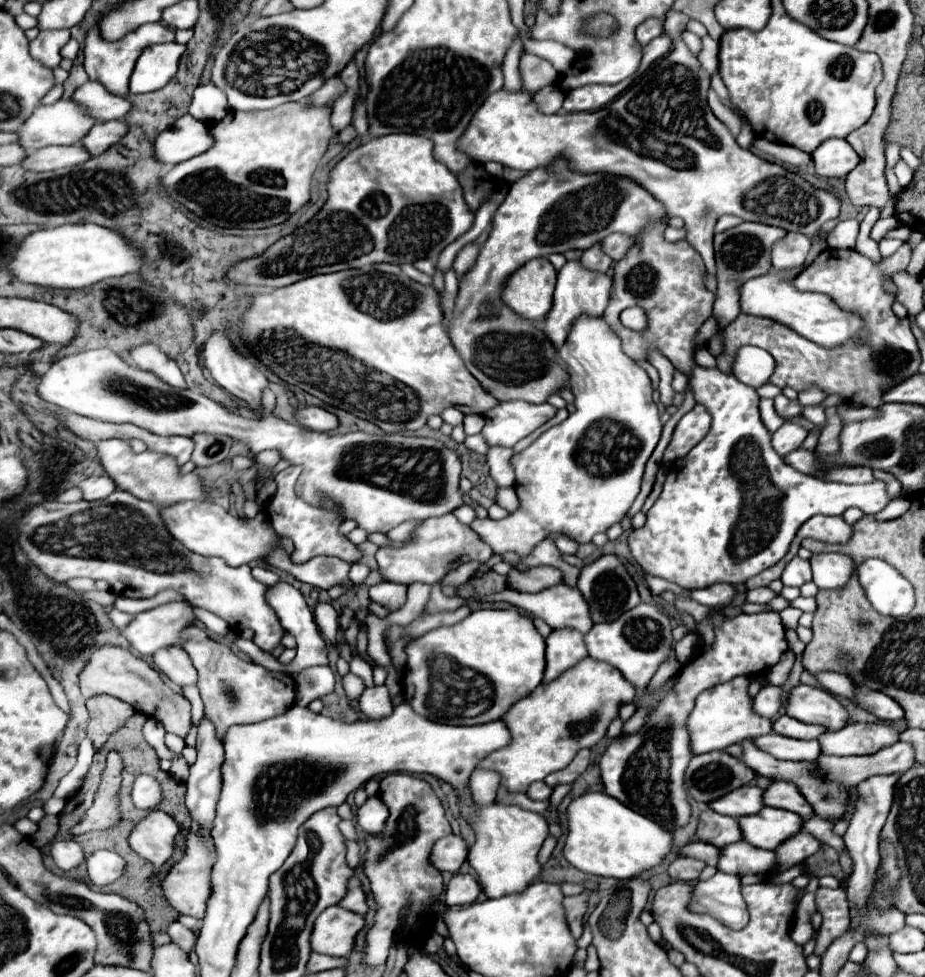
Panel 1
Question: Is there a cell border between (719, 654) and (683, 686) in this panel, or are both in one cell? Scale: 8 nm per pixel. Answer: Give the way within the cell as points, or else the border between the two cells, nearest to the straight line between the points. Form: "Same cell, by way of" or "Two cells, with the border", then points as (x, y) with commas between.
Same cell, by way of (726, 667)

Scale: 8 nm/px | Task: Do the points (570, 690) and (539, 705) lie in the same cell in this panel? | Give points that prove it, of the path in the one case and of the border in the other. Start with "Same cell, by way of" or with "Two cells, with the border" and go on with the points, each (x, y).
Same cell, by way of (544, 700)

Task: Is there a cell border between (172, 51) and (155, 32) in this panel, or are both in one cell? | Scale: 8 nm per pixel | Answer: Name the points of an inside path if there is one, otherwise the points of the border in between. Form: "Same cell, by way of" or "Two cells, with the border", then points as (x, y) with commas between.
Two cells, with the border (129, 94), (129, 80), (142, 51), (146, 47), (150, 47), (150, 45), (169, 43), (175, 40)

